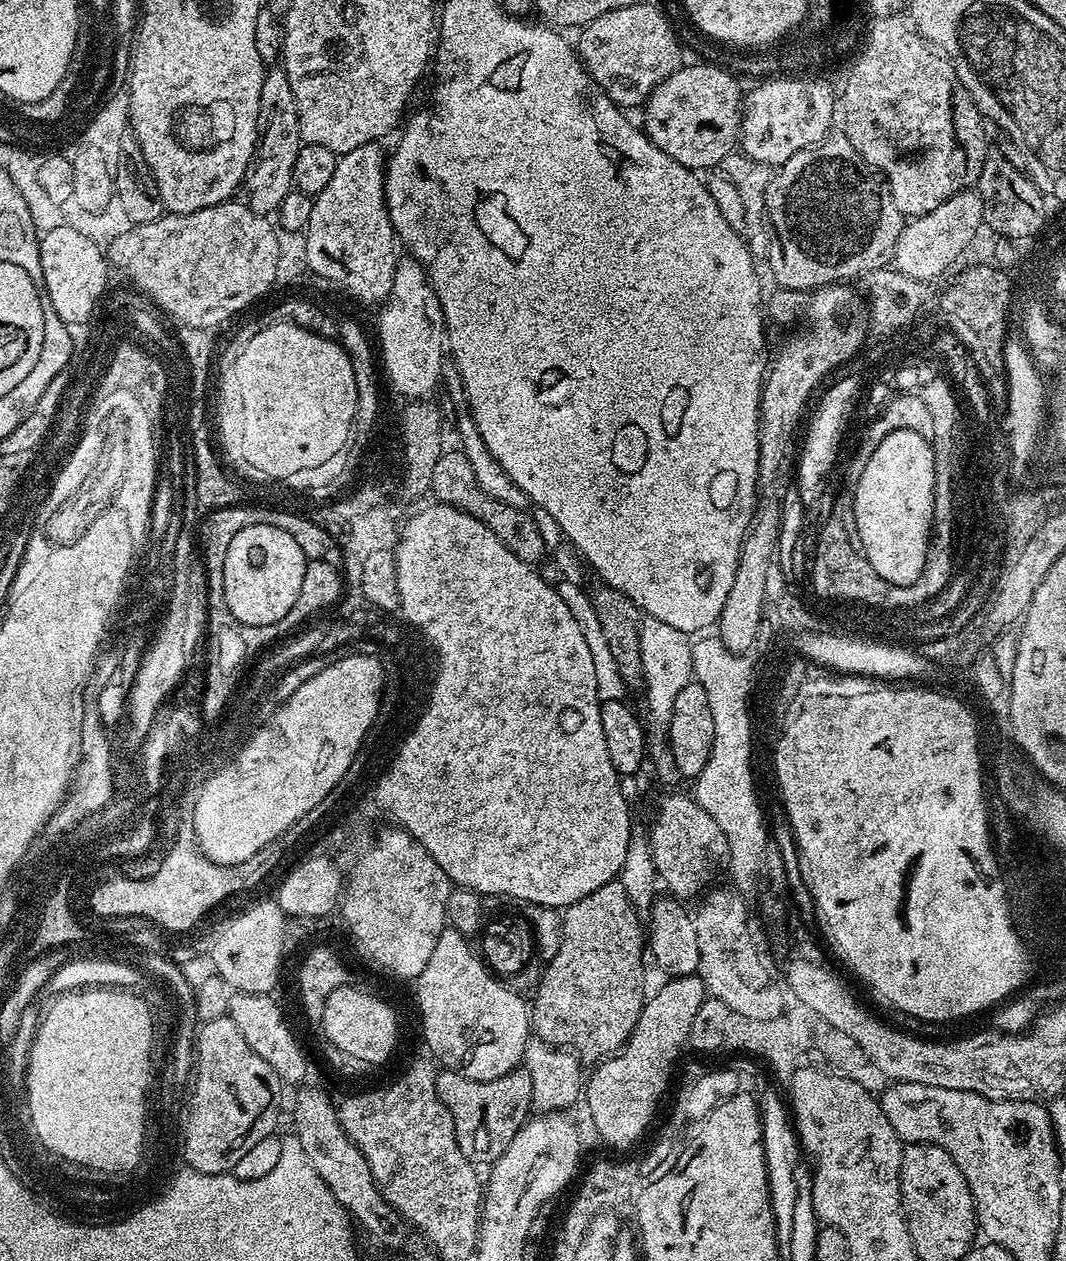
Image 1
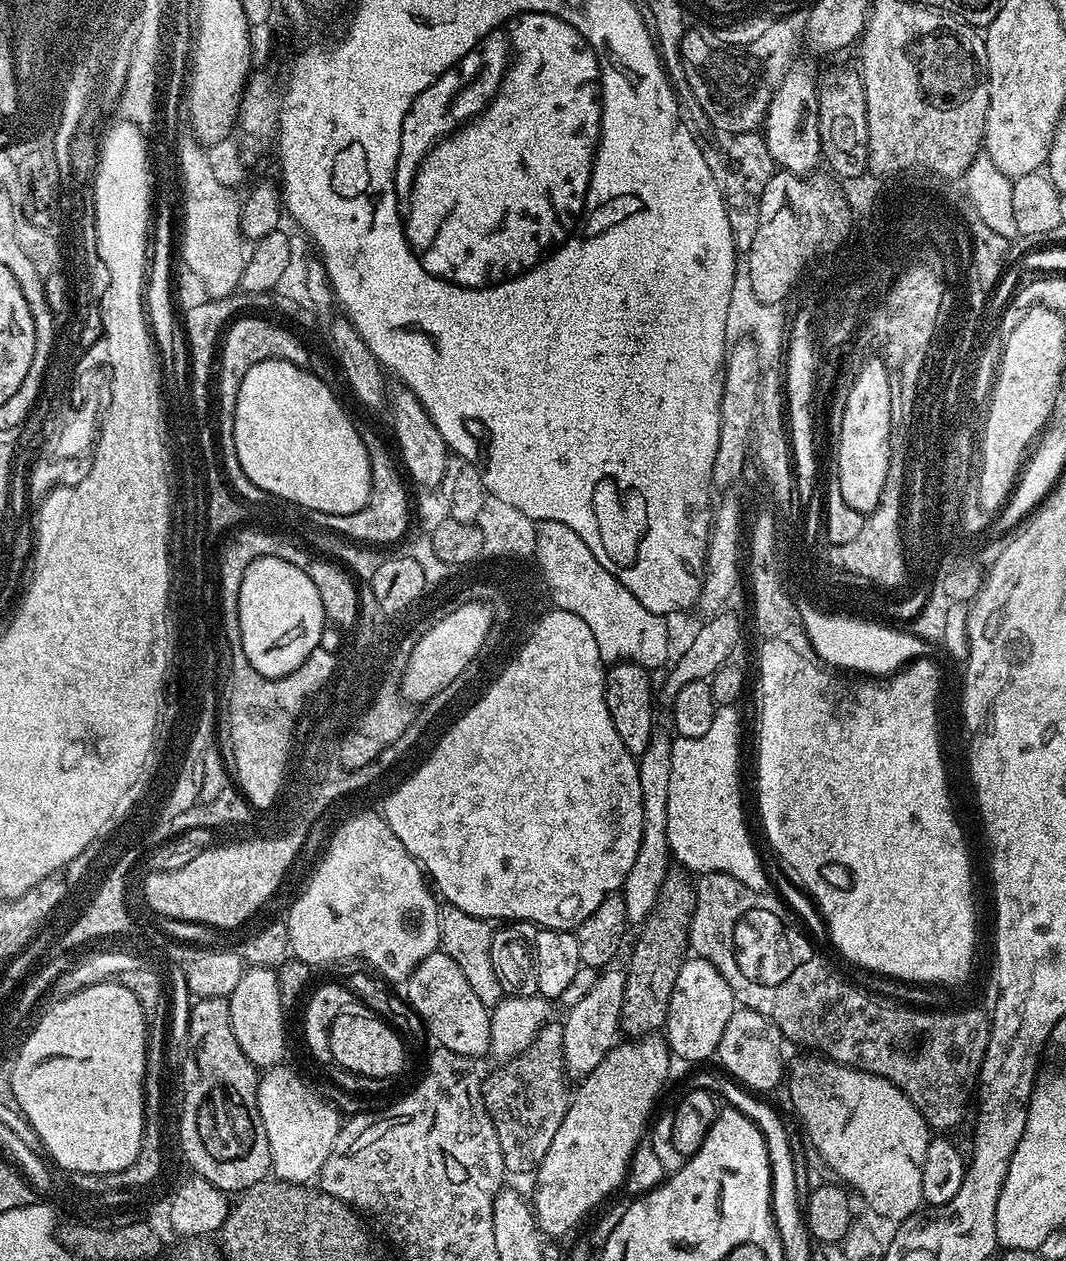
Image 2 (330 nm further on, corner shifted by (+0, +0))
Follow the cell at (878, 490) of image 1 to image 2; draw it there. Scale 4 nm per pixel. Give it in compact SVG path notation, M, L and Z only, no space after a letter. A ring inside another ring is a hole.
M883 359L868 360L853 378L844 400L834 477L841 488L842 498L861 514L874 512L882 494L882 484L887 480L892 412L890 369Z

